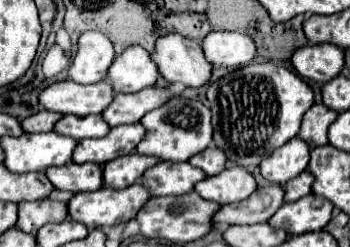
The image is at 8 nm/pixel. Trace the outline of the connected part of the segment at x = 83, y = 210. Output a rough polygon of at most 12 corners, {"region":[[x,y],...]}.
{"region":[[140,183],[72,195],[68,217],[88,229],[126,223],[148,197]]}

